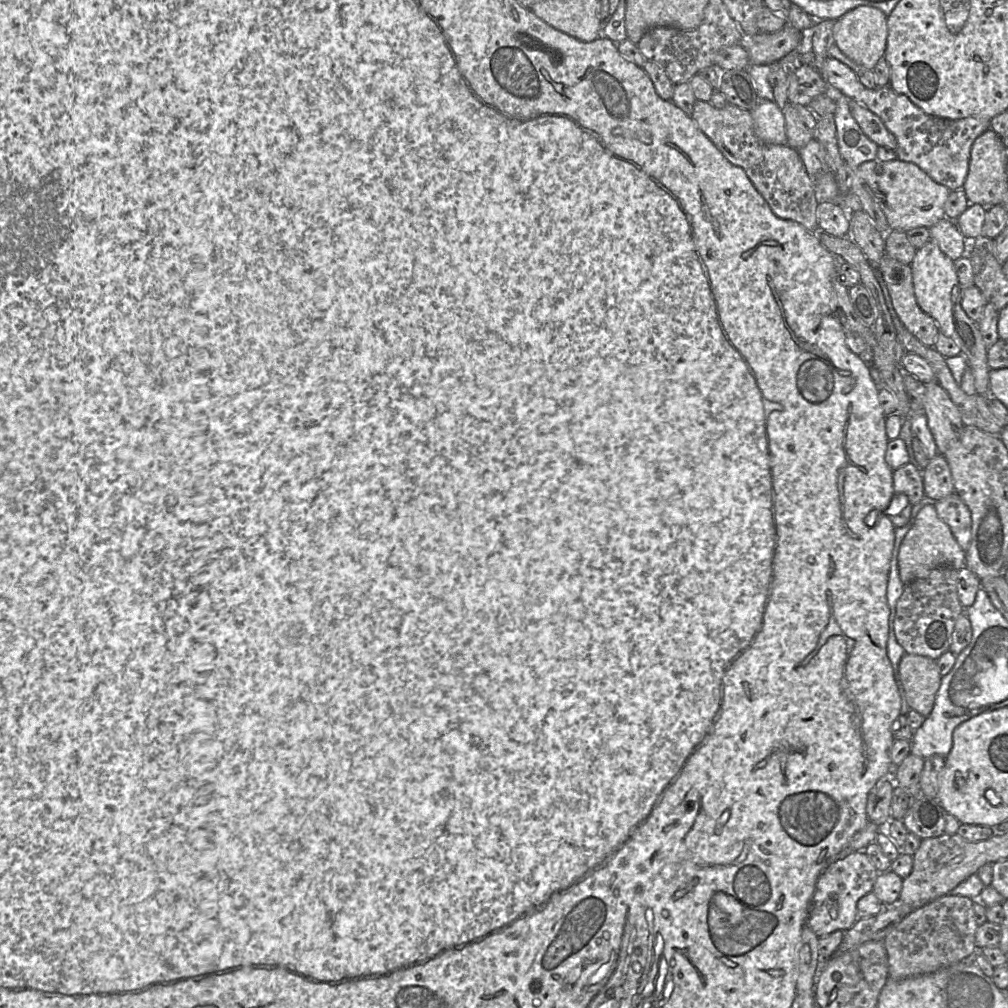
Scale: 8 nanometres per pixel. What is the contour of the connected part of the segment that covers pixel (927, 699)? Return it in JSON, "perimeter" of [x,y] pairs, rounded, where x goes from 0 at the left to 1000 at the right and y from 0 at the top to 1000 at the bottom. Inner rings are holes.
{"perimeter":[[[898,648],[892,658],[892,669],[903,703],[920,711],[926,703],[935,673],[929,656]]]}

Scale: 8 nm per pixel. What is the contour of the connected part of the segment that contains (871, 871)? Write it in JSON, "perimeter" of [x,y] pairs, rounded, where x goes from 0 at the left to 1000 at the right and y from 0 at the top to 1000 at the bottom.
{"perimeter":[[[848,844],[837,851],[825,854],[810,876],[801,918],[812,930],[828,924],[842,923],[851,912],[851,896],[864,885],[872,865],[857,844]]]}

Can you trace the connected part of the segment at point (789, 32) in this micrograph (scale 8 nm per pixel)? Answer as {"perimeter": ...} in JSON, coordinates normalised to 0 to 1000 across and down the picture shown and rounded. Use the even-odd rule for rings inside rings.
{"perimeter":[[[785,25],[767,33],[738,35],[735,45],[742,52],[744,64],[772,62],[789,50],[796,38],[796,32]]]}

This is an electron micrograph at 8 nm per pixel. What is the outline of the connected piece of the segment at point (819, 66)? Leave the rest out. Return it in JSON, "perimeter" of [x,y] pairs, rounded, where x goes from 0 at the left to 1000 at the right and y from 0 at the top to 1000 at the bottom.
{"perimeter":[[[805,51],[793,54],[795,63],[809,67],[819,80],[843,99],[859,105],[870,114],[879,127],[889,136],[890,157],[912,165],[928,181],[938,185],[942,189],[955,188],[960,174],[963,147],[970,135],[983,127],[983,119],[974,116],[959,116],[941,119],[919,113],[899,94],[889,92],[883,84],[869,88],[859,87],[850,73],[840,64],[826,57],[812,57]]]}

